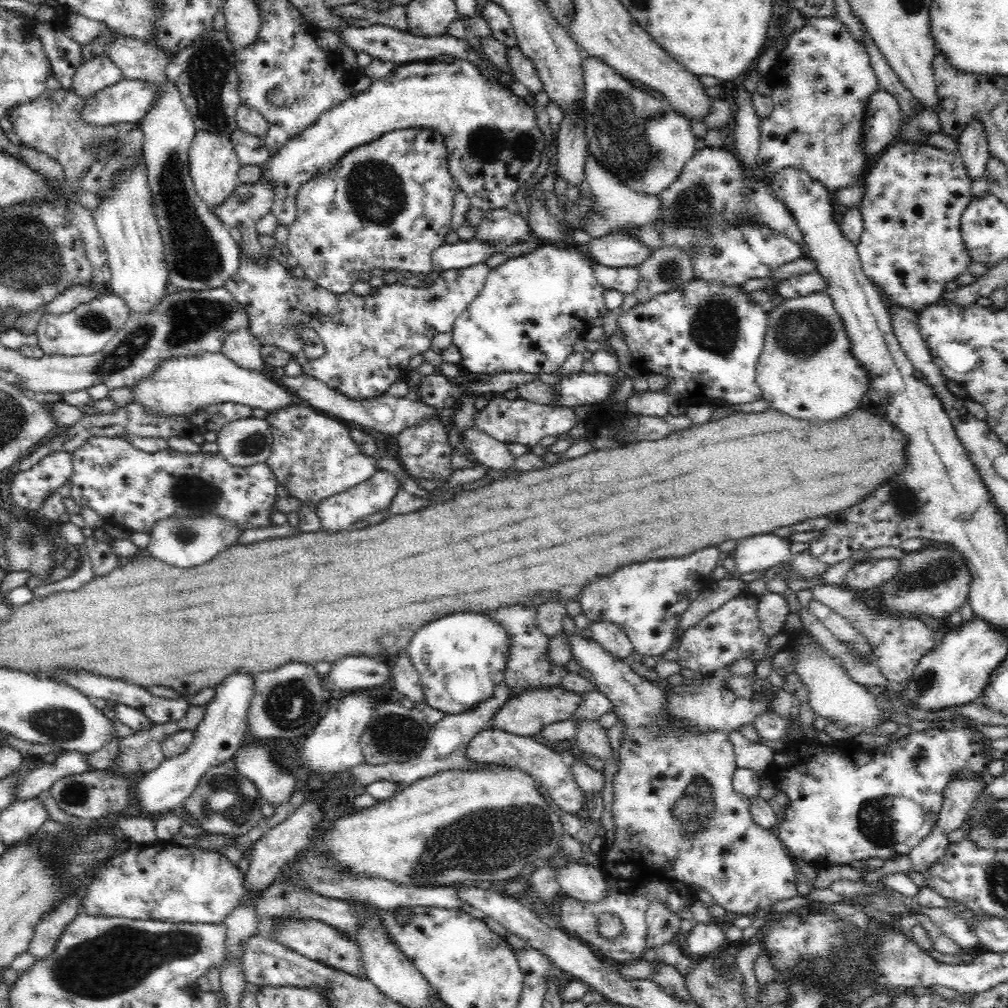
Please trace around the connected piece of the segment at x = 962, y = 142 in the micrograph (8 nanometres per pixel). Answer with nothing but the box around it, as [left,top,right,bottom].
[956,119,990,181]

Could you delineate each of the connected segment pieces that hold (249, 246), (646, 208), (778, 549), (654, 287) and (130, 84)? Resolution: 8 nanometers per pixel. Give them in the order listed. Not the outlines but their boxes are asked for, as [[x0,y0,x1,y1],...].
[[211,182,273,257],[577,147,661,240],[734,533,792,575],[634,246,694,306],[83,79,158,125]]

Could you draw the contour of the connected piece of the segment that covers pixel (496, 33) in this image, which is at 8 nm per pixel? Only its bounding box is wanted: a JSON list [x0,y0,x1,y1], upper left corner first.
[479,1,517,49]

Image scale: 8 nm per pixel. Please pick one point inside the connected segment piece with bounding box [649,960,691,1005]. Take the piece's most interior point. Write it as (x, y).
(666, 977)

